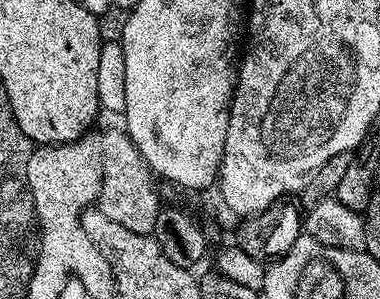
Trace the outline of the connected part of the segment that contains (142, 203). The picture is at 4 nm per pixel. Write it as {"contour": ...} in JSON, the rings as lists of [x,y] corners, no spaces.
{"contour":[[[121,126],[114,127],[111,131],[103,130],[101,136],[104,149],[104,177],[98,194],[97,210],[102,211],[104,217],[124,225],[124,229],[130,229],[132,233],[149,235],[153,232],[160,210],[158,191],[154,188],[155,176],[138,151],[137,145],[130,140]]]}

